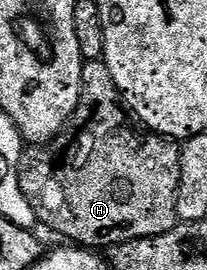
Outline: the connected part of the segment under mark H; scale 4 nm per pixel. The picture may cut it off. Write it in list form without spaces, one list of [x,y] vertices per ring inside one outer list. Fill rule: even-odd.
[[[104,59],[85,60],[81,101],[65,129],[49,143],[28,150],[19,168],[21,196],[47,227],[69,239],[66,241],[90,250],[108,250],[115,244],[167,234],[177,227],[181,148],[174,141],[134,123]]]

